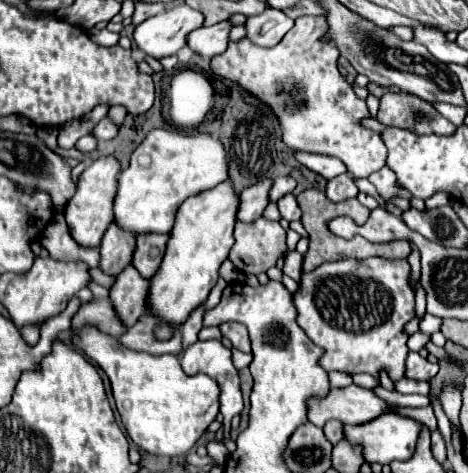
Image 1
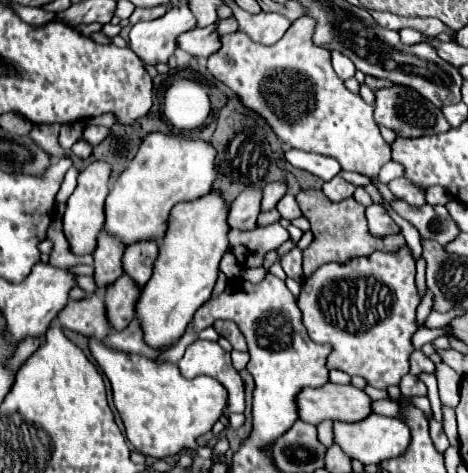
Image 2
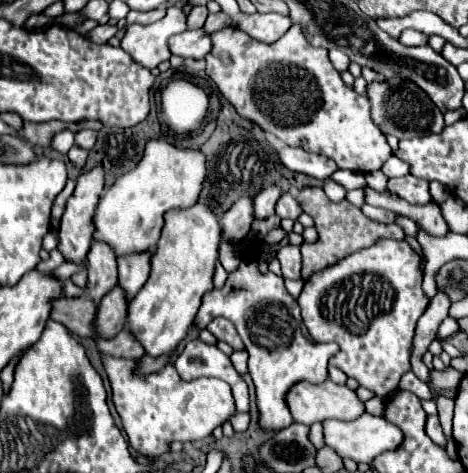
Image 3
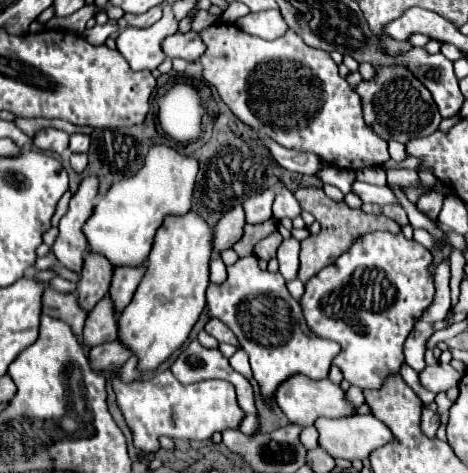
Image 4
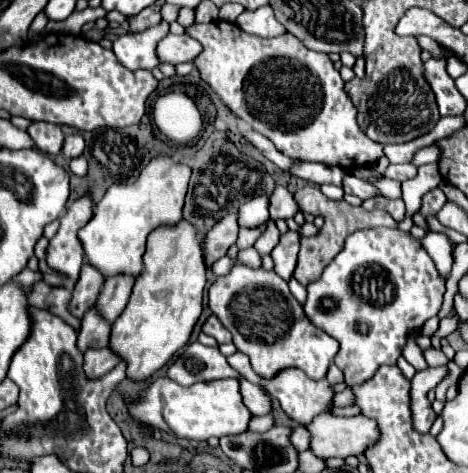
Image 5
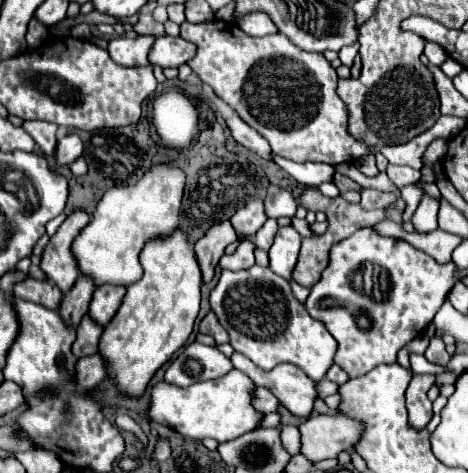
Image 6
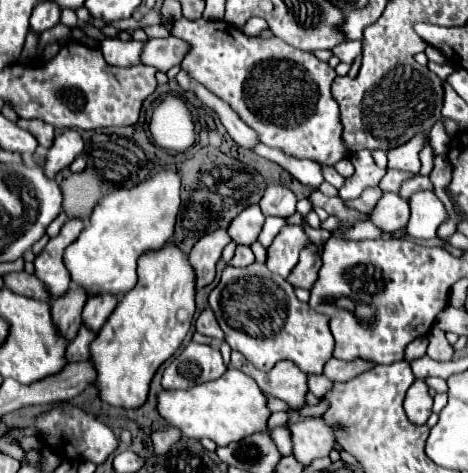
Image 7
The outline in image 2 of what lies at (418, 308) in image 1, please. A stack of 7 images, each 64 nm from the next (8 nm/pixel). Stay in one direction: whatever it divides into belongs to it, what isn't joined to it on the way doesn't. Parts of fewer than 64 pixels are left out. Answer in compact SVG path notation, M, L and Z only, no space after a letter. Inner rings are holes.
M423 256L420 257L420 259L416 262L416 285L417 288L420 292L420 295L422 298L425 295L426 291L426 278L425 278L425 273L426 273L426 262Z

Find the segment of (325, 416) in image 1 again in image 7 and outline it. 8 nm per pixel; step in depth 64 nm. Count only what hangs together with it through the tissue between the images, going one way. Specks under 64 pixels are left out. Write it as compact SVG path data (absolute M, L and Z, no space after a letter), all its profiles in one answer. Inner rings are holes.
M232 350L232 366L252 376L264 394L284 400L286 404L290 404L292 410L304 406L304 394L308 392L306 374L300 368L296 368L296 364L280 360L270 372L260 372L252 364L248 364L248 360L240 356L240 352Z

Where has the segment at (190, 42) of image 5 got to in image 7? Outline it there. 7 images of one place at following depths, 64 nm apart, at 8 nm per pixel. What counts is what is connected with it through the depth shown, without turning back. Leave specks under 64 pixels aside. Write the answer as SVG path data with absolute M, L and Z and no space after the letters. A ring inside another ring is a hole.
M172 36L164 40L148 40L144 44L140 62L146 66L154 66L158 72L168 72L172 66L180 64L186 52L188 52L188 44Z

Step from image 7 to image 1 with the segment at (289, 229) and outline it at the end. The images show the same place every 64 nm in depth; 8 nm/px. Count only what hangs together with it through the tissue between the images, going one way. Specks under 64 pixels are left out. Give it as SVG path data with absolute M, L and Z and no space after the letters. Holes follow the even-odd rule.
M296 250L288 252L286 258L284 258L284 268L282 268L282 270L284 270L284 274L290 276L292 280L300 282L300 276L302 276L302 254L296 252Z

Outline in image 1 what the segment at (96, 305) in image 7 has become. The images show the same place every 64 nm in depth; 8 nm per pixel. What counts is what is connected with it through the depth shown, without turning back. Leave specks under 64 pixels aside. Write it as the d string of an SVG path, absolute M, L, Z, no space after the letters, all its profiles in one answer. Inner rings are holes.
M140 234L136 238L136 250L132 256L132 266L148 280L160 266L168 234Z

